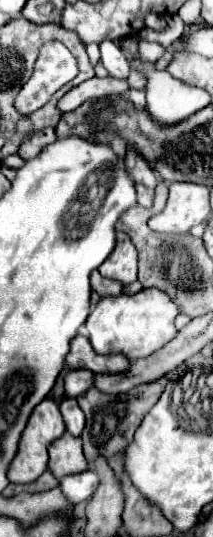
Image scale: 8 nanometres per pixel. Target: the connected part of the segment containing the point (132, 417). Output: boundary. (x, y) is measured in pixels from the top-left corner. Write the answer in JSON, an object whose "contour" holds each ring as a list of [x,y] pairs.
{"contour":[[[160,378],[156,382],[148,382],[148,384],[140,384],[124,394],[104,394],[96,388],[90,388],[88,392],[78,396],[78,404],[82,408],[82,412],[86,414],[86,428],[82,432],[82,440],[84,440],[84,454],[86,460],[92,462],[96,456],[112,456],[116,452],[124,452],[124,448],[132,442],[132,436],[136,432],[136,428],[140,426],[142,418],[146,416],[146,412],[156,404],[156,400],[160,398],[160,394],[164,392],[168,378]]]}

